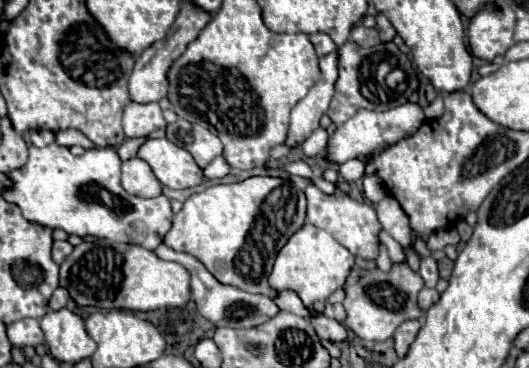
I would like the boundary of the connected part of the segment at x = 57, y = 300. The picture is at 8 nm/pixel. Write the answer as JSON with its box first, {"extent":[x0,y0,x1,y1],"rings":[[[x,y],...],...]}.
{"extent":[50,287,70,309],"rings":[[[58,287],[58,289],[52,293],[52,299],[50,299],[50,307],[52,307],[52,309],[62,309],[62,307],[66,307],[68,299],[70,299],[68,291],[66,291],[64,287]]]}

